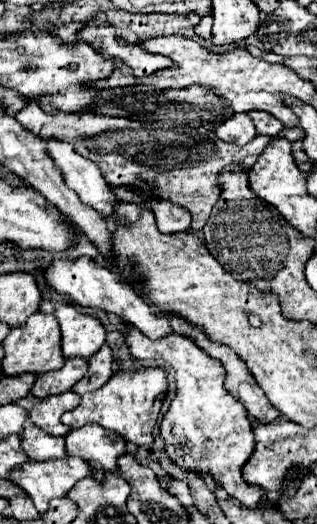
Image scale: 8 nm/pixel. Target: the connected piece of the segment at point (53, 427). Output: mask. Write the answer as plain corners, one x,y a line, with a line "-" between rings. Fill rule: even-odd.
69,390
61,396
49,396
41,402
37,402
29,410
29,418
33,420
33,424
43,428
45,432
49,432
53,436
65,436
69,432
69,428
61,422
61,414
67,410
73,410
79,402
81,402
81,396
75,394
73,390

